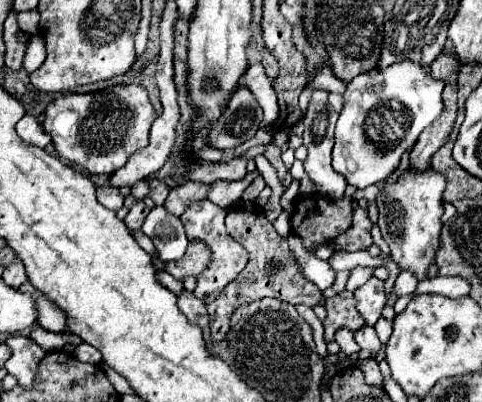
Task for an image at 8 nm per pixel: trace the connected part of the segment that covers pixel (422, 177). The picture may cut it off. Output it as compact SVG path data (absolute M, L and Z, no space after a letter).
M405 169L387 189L381 189L375 197L375 205L379 209L379 229L391 249L395 263L399 265L399 269L413 271L419 277L419 281L427 277L427 267L429 263L433 263L435 251L439 247L443 191L445 175L433 169L425 171Z

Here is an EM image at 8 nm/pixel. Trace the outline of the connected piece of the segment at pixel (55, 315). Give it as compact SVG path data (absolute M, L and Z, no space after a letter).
M43 295L37 299L37 309L39 309L39 325L47 331L53 333L71 333L67 325L67 315L49 299Z

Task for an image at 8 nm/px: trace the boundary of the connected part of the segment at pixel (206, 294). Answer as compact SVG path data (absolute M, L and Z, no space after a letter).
M201 201L201 203L193 203L183 215L181 221L185 225L185 233L189 241L203 241L209 249L211 249L211 261L207 263L205 271L201 271L197 275L197 285L193 289L193 295L197 299L201 299L203 303L211 303L213 299L217 299L217 295L239 275L239 271L247 265L247 251L227 233L225 229L225 215L227 211L217 207L211 201Z

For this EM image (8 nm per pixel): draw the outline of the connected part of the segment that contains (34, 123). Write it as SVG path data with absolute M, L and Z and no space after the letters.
M25 115L19 123L17 123L17 135L25 141L25 143L31 143L31 145L37 145L37 147L45 147L51 143L51 137L43 131L41 123L31 117L31 115Z

